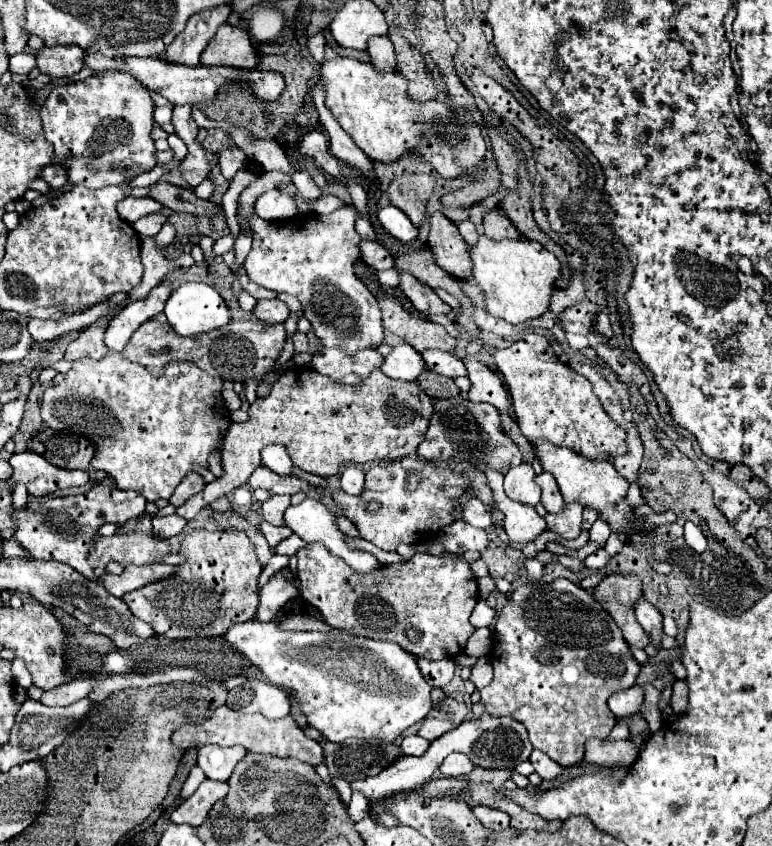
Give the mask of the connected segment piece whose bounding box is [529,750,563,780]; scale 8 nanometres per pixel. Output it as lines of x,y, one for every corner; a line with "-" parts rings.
533,750
533,754
531,754
531,764
535,766
535,772
543,778
543,780
555,780
557,776
561,776
561,772
563,772
563,768
557,764
557,762
553,762
551,758
547,758
541,750

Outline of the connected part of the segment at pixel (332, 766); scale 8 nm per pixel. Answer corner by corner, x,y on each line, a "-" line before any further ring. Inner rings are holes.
321,738
325,750
325,764
333,778
361,780
367,776
377,776
385,766
401,756
401,750
393,742
367,740
367,742
343,742
333,744

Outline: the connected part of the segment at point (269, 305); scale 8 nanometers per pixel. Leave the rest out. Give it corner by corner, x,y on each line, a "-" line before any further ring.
259,300
255,310
255,318
265,324
283,324
289,318
289,308
281,300

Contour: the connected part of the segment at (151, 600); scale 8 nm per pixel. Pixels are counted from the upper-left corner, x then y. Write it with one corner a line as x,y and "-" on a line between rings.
195,528
183,538
179,552
187,554
187,560
177,566
173,578
147,584
123,596
137,618
151,624
157,634
167,638
223,636
233,624
255,618
261,564
255,556
255,546
251,546
251,540
241,530
211,532

